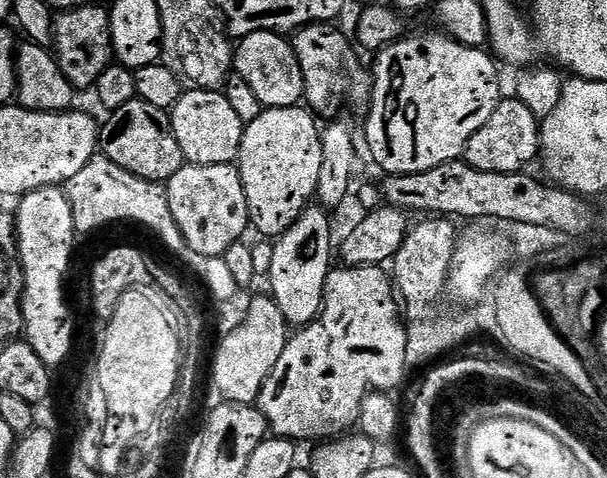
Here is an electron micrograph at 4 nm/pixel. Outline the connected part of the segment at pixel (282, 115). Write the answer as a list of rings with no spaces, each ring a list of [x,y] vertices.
[[[307,107],[264,108],[254,122],[246,125],[238,167],[246,190],[248,219],[264,238],[278,238],[304,209],[313,203],[321,173],[321,125]]]

